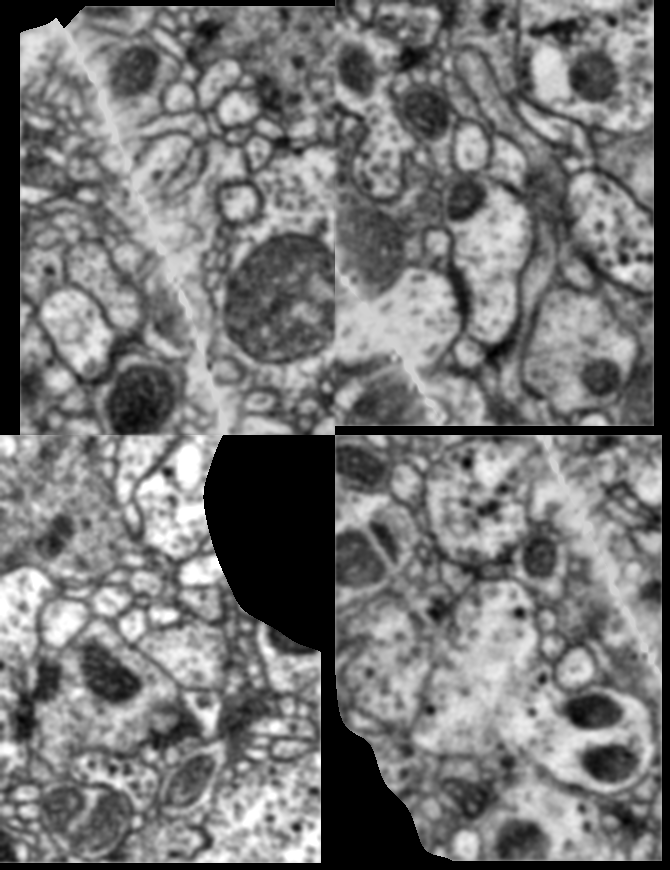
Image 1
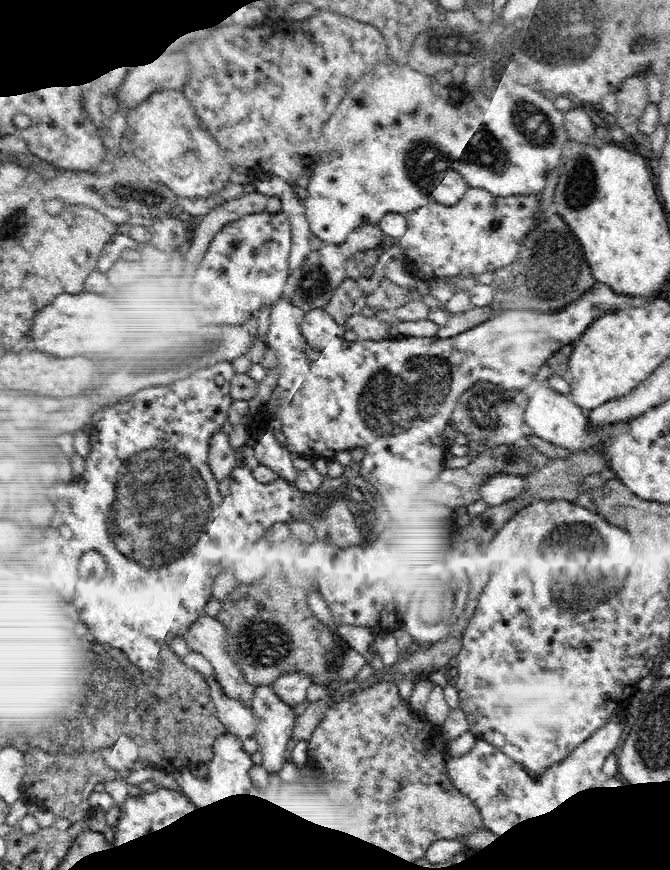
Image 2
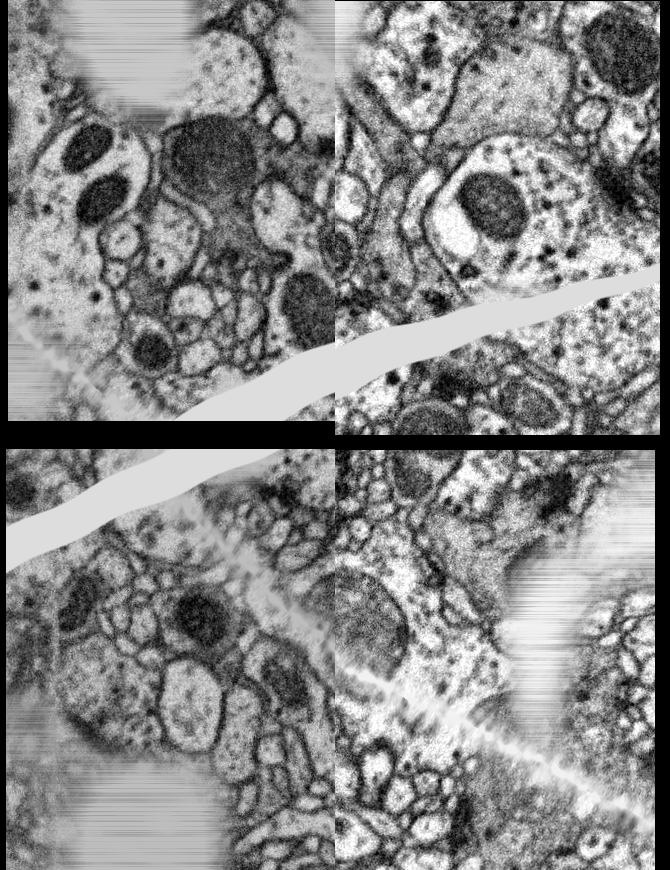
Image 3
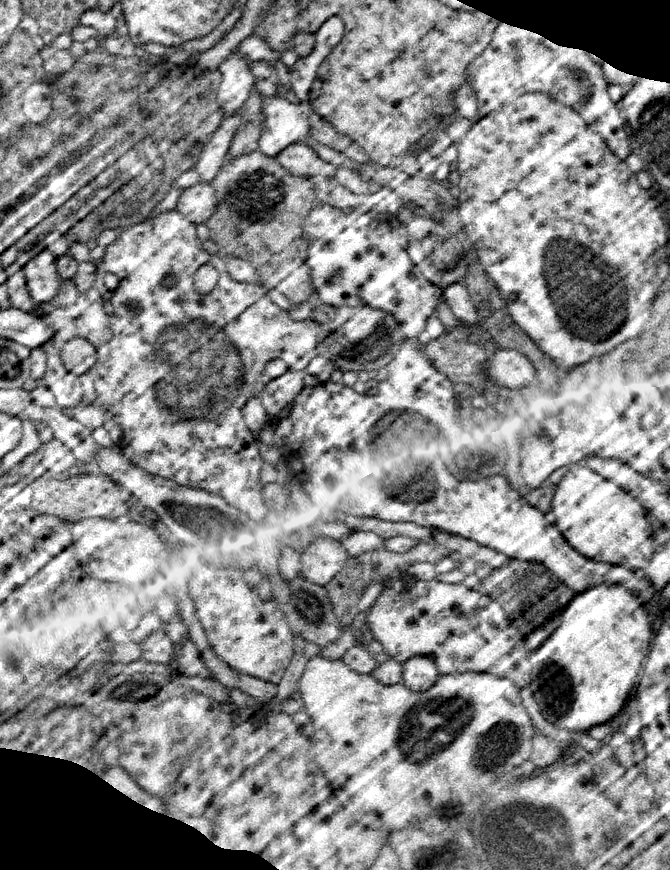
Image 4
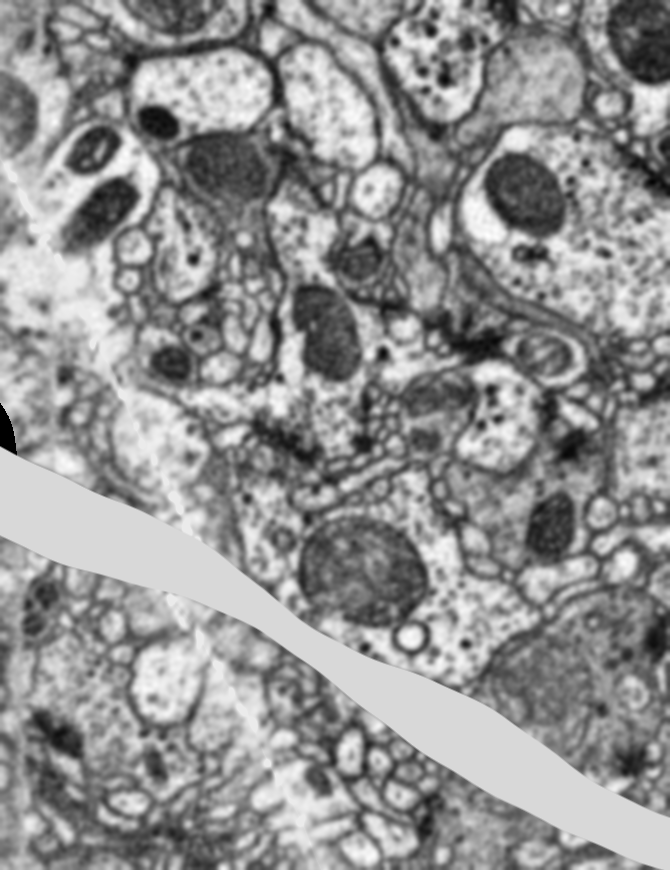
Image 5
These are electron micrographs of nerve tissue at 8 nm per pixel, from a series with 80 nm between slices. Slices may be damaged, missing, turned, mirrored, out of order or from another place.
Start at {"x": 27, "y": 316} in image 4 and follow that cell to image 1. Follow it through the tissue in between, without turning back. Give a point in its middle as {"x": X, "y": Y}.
{"x": 239, "y": 203}

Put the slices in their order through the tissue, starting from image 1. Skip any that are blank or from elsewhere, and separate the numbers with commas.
1, 3, 5, 2, 4

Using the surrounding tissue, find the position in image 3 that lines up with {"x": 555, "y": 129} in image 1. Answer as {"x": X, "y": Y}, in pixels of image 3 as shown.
{"x": 430, "y": 176}

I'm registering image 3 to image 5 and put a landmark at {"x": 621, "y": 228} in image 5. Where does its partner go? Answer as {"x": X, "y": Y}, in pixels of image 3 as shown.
{"x": 589, "y": 250}

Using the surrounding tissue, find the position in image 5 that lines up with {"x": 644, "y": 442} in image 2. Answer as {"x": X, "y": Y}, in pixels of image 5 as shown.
{"x": 420, "y": 94}

